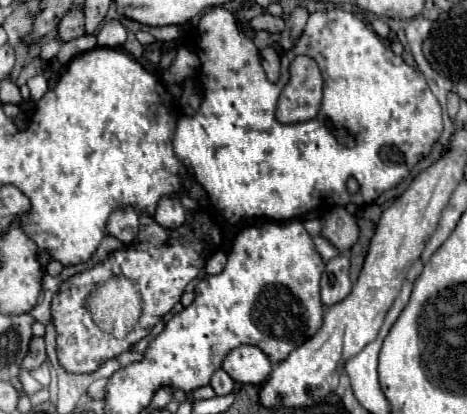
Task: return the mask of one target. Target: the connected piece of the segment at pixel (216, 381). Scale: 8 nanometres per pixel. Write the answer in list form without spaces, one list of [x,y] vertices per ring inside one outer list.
[[[217,370],[213,376],[211,376],[211,388],[215,390],[215,394],[223,396],[223,394],[229,394],[233,390],[233,380],[229,378],[229,374],[225,370]]]

